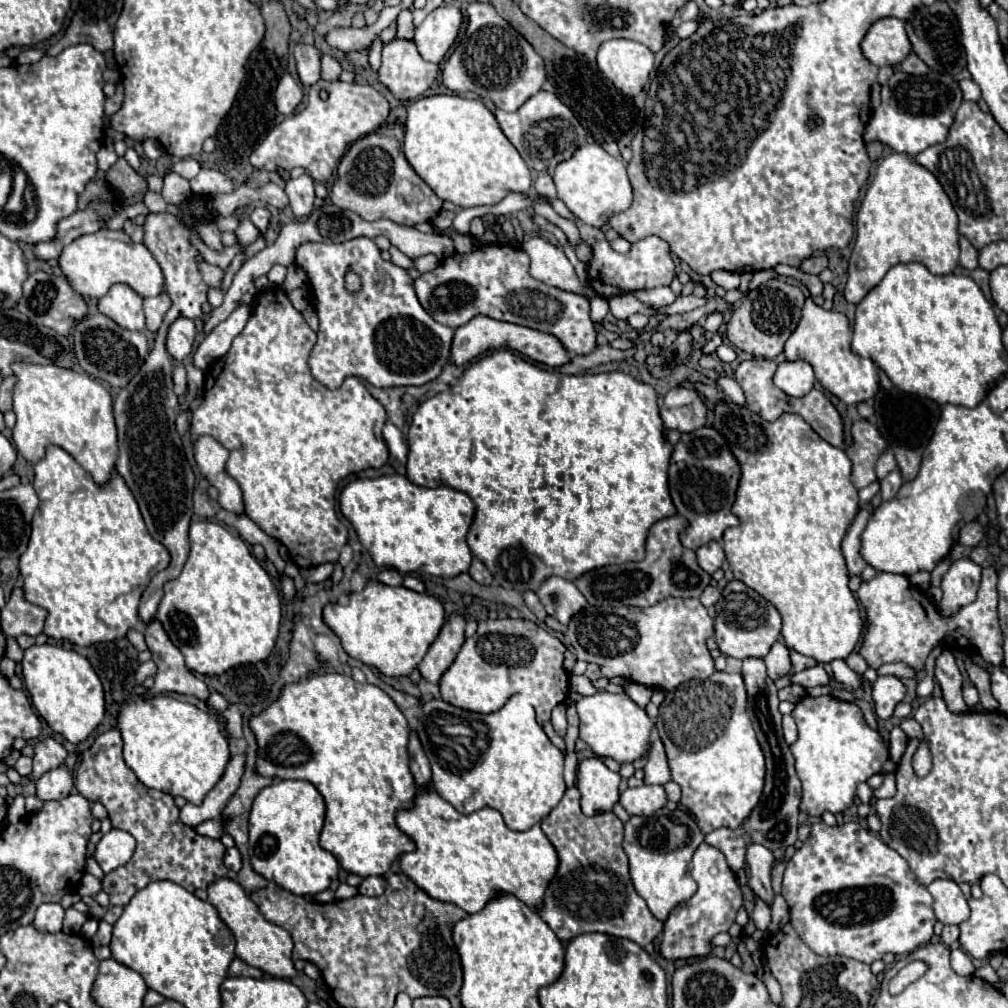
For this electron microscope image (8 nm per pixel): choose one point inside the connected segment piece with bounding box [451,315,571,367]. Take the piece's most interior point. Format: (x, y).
(481, 334)

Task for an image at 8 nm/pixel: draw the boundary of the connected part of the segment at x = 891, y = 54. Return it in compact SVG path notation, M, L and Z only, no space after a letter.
M897 17L877 19L863 37L863 55L877 67L901 63L911 53L903 21Z

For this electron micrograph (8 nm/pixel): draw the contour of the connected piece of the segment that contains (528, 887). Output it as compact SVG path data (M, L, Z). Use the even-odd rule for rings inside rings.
M433 789L419 791L415 807L397 813L397 825L417 845L413 853L401 855L399 861L403 873L429 897L455 903L467 913L479 913L499 893L513 893L525 905L539 909L539 903L543 903L543 891L547 891L547 883L551 883L551 875L555 875L555 867L559 867L559 855L555 855L555 847L551 847L551 841L543 835L539 825L527 831L511 831L501 813L491 807L483 807L471 815L461 815Z

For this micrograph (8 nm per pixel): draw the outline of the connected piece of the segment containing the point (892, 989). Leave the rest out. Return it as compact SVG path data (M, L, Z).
M911 961L909 965L905 965L905 967L889 981L889 993L891 993L891 995L901 993L907 985L911 985L913 981L917 981L923 973L925 973L925 963L923 963L923 961Z

